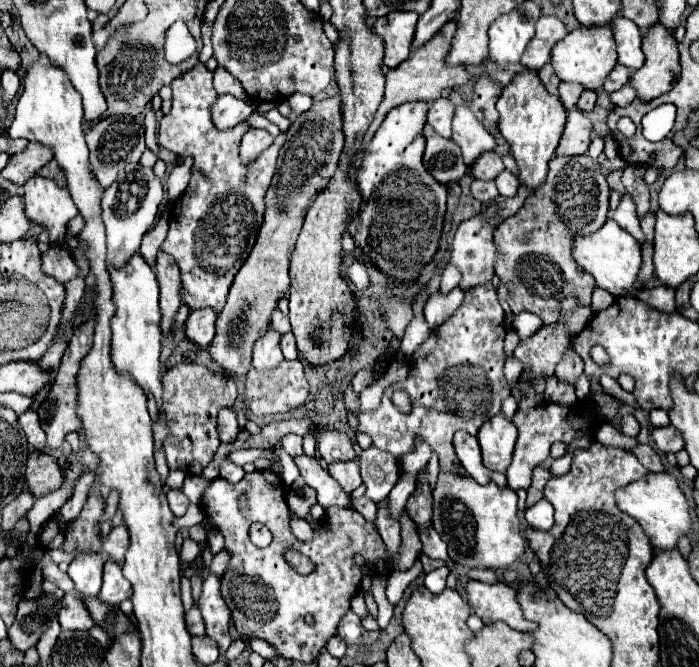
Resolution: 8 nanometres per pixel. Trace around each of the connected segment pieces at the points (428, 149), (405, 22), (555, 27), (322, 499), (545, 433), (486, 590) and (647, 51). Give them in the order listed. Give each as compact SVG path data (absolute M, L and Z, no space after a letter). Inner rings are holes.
M439 136L439 142L429 142L425 146L423 164L429 170L429 174L441 184L449 184L453 180L459 182L467 174L461 148L453 140L447 140L441 136Z
M389 12L377 18L373 30L385 38L385 68L397 68L407 60L415 34L417 12Z
M541 16L535 28L537 32L525 48L525 54L521 56L521 64L529 70L541 70L549 62L551 48L567 36L565 24L555 16Z
M301 456L295 458L295 464L299 466L299 472L307 486L311 486L317 492L317 500L323 508L351 508L351 498L349 494L343 492L343 488L319 466L317 460Z
M579 402L573 408L563 408L563 406L551 404L551 406L541 406L537 410L529 410L527 414L515 412L515 416L511 420L519 430L519 438L517 438L517 444L515 444L511 466L507 468L507 480L509 480L511 490L519 490L519 488L527 490L529 488L535 466L539 466L549 456L549 448L555 440L573 440L575 436L583 436L583 434L593 436L595 434L599 422L593 422L591 418L585 418L579 412L581 406L583 406L583 410L589 408L589 404Z
M471 580L467 584L467 600L473 612L485 624L495 624L499 620L519 632L537 630L537 624L525 620L521 606L517 604L517 592L507 584L487 584Z
M655 24L643 36L645 64L629 80L637 98L647 102L667 94L681 72L677 42L665 30L667 28L663 28L663 24Z

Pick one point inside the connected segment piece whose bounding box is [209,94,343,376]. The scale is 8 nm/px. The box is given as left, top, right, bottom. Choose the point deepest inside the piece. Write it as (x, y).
(314, 142)

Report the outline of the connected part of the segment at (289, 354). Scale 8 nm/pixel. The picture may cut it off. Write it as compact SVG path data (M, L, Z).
M289 332L289 334L285 334L285 336L281 338L281 350L283 350L285 360L295 360L295 358L297 358L295 338L293 338L293 334L291 334L291 332Z

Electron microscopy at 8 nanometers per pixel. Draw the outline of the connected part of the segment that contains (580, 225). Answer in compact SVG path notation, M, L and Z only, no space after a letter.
M589 154L555 156L549 162L547 182L525 200L517 214L495 228L493 238L501 252L495 274L509 288L509 306L515 314L533 312L551 324L559 318L559 304L565 296L577 294L585 304L591 302L595 280L573 260L573 240L597 232L607 220L611 190L603 162L603 154L597 160Z

